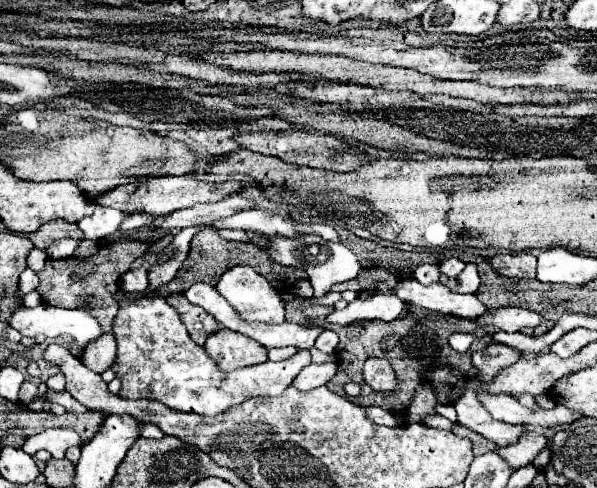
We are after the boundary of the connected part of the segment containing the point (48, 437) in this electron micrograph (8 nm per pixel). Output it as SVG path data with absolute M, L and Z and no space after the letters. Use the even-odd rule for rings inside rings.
M49 428L41 434L29 436L23 444L23 450L33 456L37 450L43 448L43 450L51 452L53 458L63 458L67 448L71 448L71 446L83 446L83 440L75 430L71 430L71 428Z

